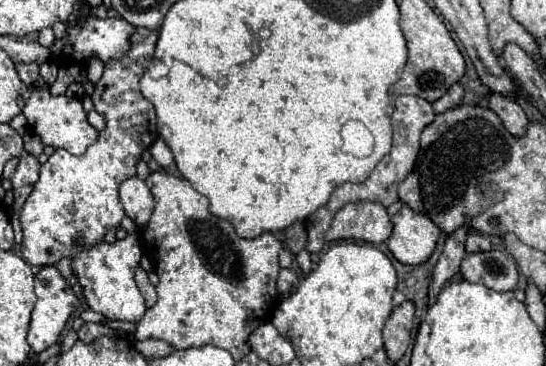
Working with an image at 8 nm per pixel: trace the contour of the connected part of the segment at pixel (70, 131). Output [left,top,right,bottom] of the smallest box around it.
[17,63,97,155]

